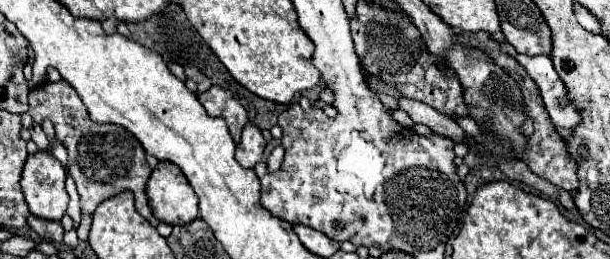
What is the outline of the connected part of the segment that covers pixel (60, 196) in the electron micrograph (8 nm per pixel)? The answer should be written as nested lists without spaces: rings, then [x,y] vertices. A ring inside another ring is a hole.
[[[48,151],[28,155],[22,171],[22,193],[32,215],[44,219],[62,219],[68,205],[64,165]]]

